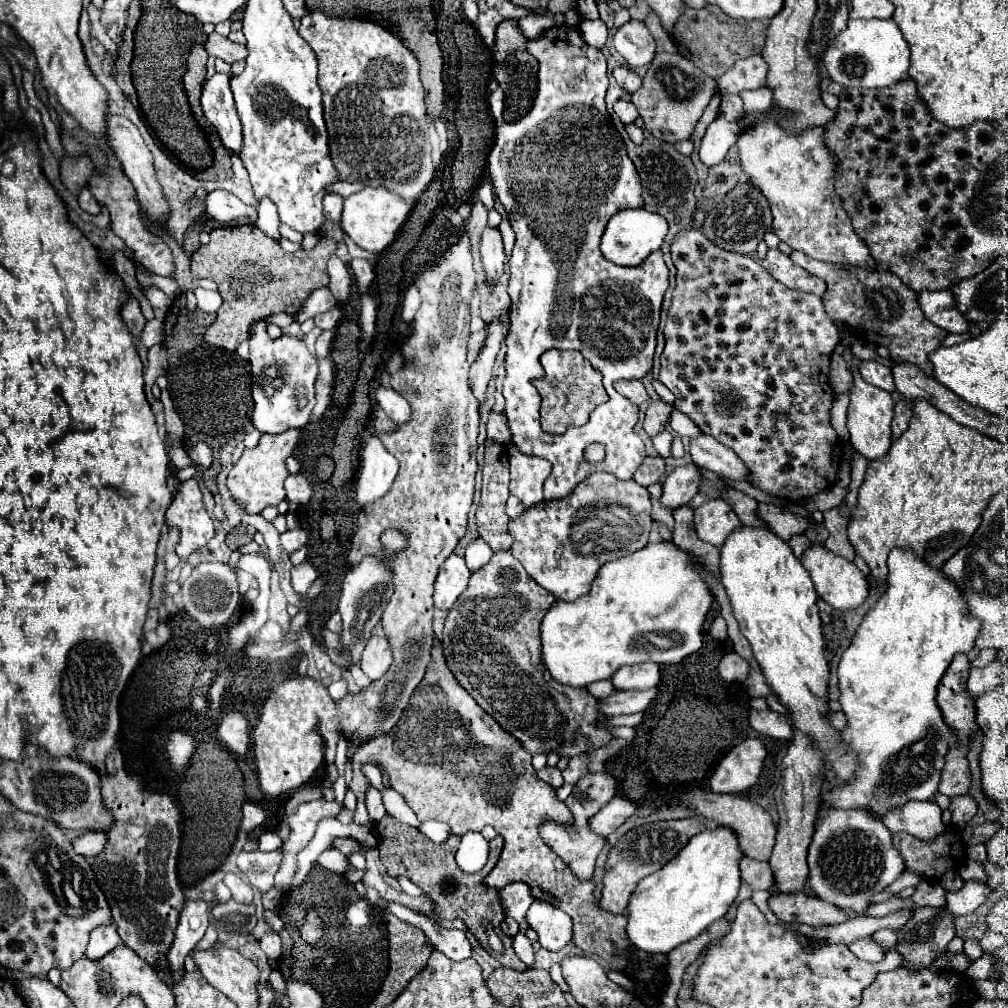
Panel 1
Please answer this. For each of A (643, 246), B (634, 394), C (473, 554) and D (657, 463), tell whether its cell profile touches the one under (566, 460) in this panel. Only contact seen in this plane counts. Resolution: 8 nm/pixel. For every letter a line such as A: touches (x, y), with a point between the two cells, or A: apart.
A: touches (603, 233)
B: touches (622, 394)
C: apart
D: touches (637, 467)

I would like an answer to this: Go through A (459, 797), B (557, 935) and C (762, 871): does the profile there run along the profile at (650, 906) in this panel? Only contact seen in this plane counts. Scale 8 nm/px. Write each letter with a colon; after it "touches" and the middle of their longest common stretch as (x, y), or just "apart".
A: touches (625, 930)
B: apart
C: touches (739, 869)

